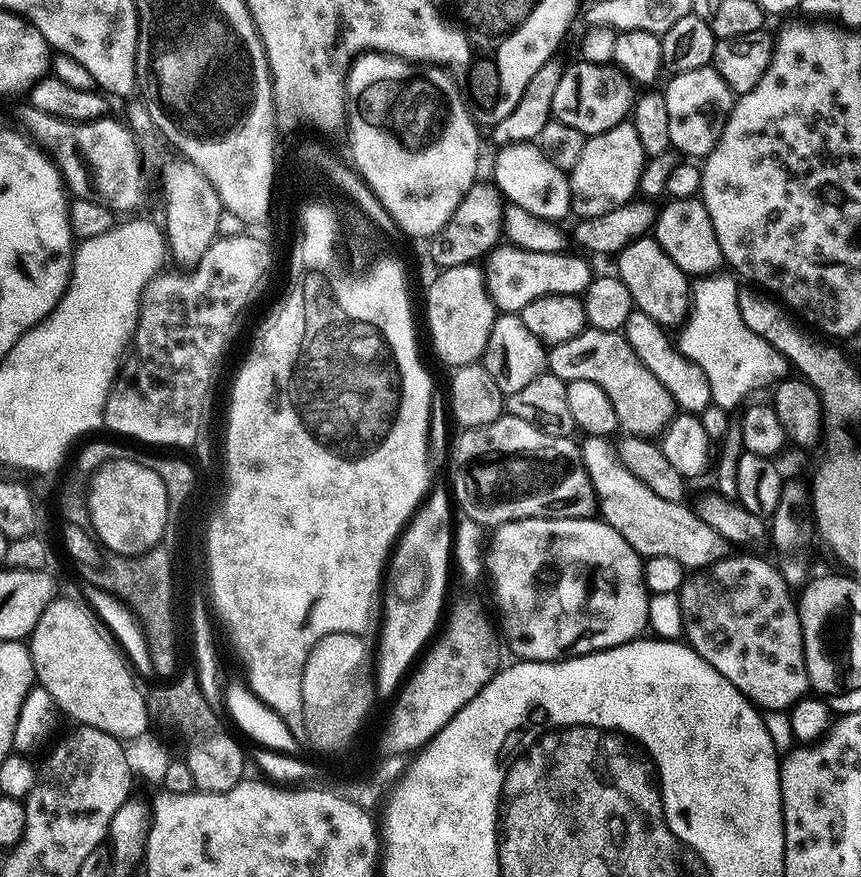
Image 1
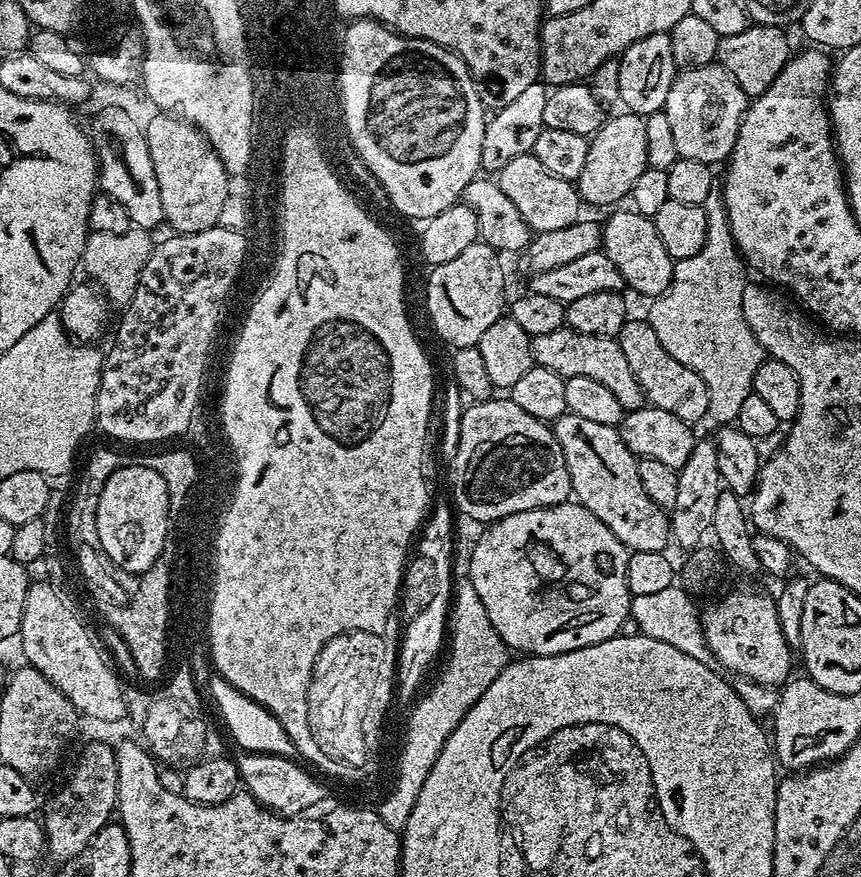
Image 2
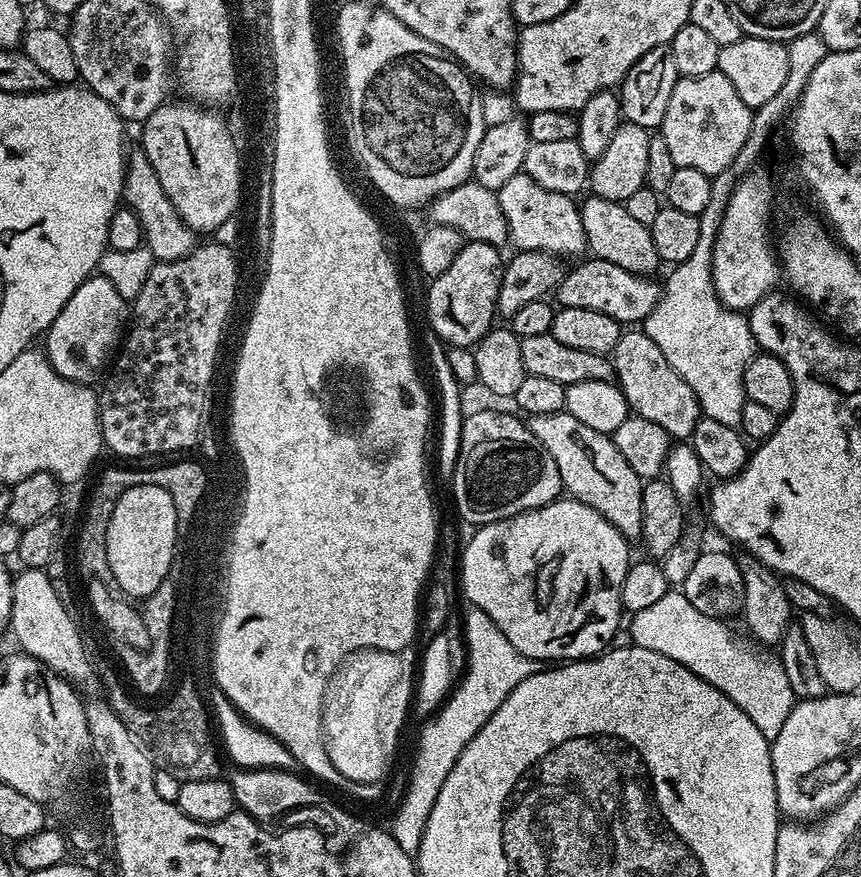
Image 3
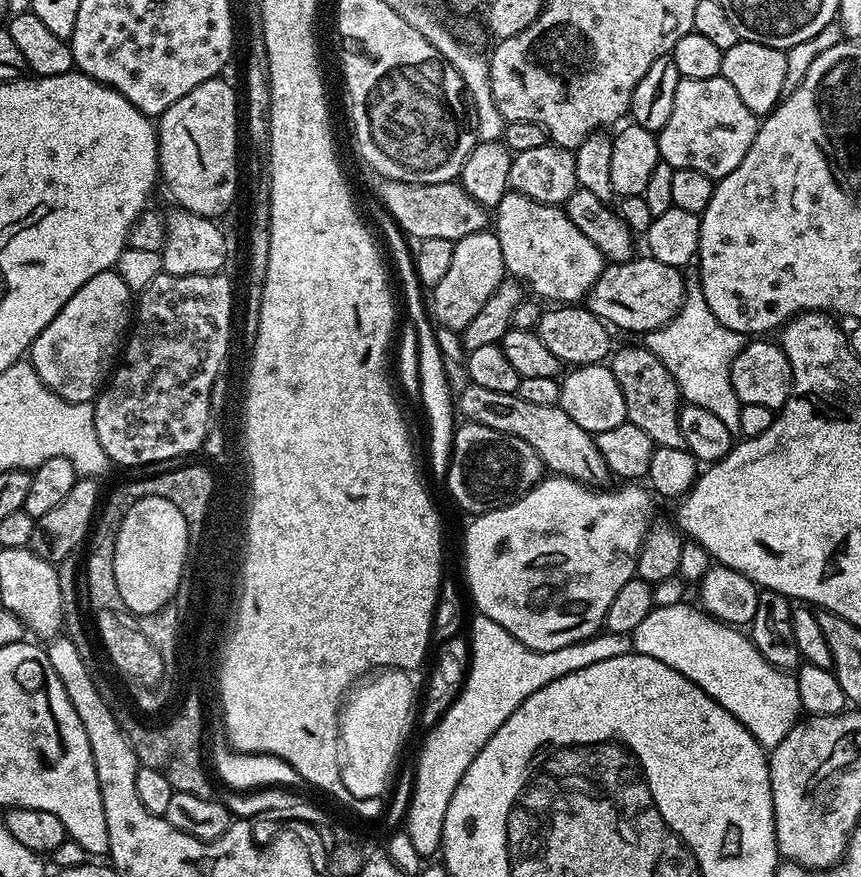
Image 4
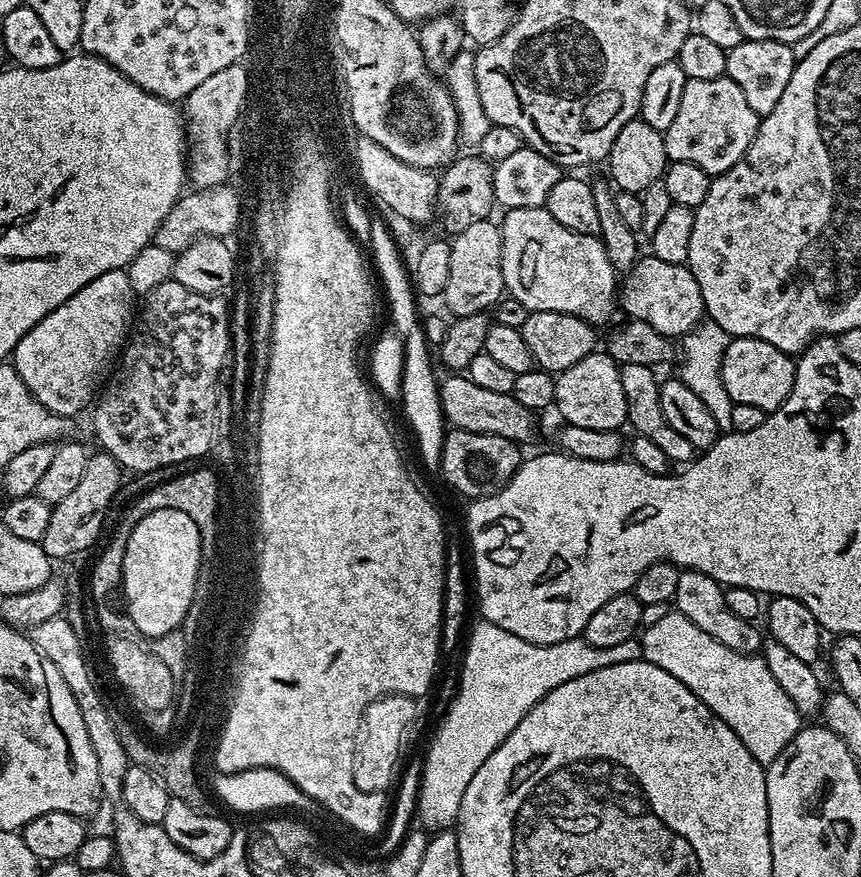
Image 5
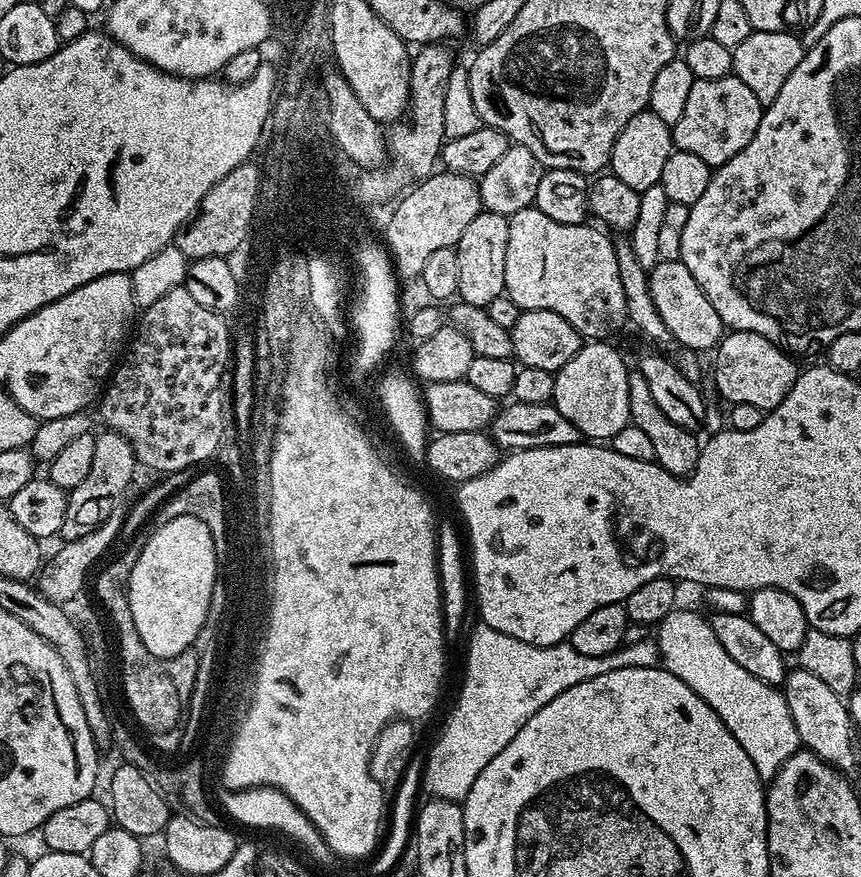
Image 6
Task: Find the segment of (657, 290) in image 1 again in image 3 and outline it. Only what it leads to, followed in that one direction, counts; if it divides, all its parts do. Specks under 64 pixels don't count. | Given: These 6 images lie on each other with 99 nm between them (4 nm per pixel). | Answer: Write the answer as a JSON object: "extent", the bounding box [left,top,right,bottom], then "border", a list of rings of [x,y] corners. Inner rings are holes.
{"extent":[579,194,662,277],"border":[[[595,194],[589,197],[585,204],[579,205],[582,226],[588,239],[587,251],[597,260],[614,262],[614,266],[622,266],[622,270],[630,270],[639,276],[651,277],[656,274],[652,272],[662,268],[662,261],[654,247],[651,227],[635,220],[624,209],[623,203]]]}

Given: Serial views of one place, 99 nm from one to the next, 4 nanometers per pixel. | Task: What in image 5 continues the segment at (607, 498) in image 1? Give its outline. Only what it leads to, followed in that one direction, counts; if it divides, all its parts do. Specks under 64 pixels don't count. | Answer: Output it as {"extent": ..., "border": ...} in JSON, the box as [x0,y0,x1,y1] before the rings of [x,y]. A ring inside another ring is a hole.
{"extent":[439,374,537,442],"border":[[[448,374],[439,381],[439,389],[445,421],[455,431],[494,434],[517,442],[530,439],[536,432],[537,417],[529,408],[522,406],[522,402],[515,400],[511,392],[498,394],[495,390],[486,390],[466,374]]]}

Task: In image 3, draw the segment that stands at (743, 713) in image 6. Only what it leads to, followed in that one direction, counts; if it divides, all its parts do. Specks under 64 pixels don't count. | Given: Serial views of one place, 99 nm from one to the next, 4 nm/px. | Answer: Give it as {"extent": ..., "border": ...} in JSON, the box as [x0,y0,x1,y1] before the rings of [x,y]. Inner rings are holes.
{"extent":[630,590,797,742],"border":[[[670,590],[665,596],[658,598],[658,602],[654,602],[654,606],[646,606],[646,610],[631,613],[630,620],[632,620],[632,625],[630,625],[632,642],[635,647],[658,650],[658,654],[666,654],[666,658],[674,658],[674,662],[686,666],[686,670],[690,670],[694,674],[698,674],[698,678],[710,682],[710,686],[722,690],[722,694],[726,694],[726,698],[730,698],[730,702],[734,702],[734,706],[738,706],[738,710],[742,710],[746,714],[746,718],[750,718],[750,722],[754,722],[754,726],[758,726],[758,730],[762,730],[762,734],[768,741],[771,742],[778,734],[778,730],[782,730],[786,718],[790,718],[790,710],[797,698],[791,692],[786,672],[775,655],[767,656],[767,651],[761,650],[759,647],[751,648],[746,641],[739,640],[727,628],[727,623],[723,619],[702,614],[697,607],[687,601],[683,591],[680,590]]]}

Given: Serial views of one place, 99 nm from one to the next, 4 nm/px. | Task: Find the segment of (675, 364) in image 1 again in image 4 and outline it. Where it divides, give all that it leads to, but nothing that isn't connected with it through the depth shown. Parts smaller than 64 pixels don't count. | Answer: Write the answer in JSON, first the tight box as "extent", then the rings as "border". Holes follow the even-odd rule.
{"extent":[610,346,683,449],"border":[[[646,346],[619,348],[611,353],[610,367],[618,390],[622,390],[622,402],[626,402],[627,423],[650,434],[652,443],[661,448],[683,449],[682,426],[678,426],[682,397],[670,370]]]}

